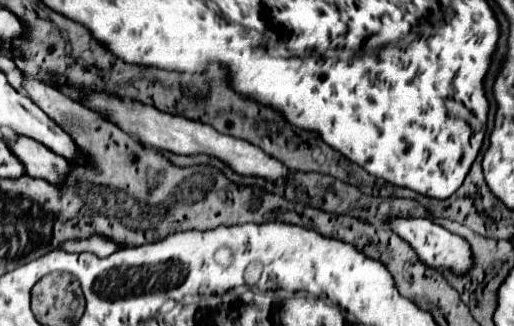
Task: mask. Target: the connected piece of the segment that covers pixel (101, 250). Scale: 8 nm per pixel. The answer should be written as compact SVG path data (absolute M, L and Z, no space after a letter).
M92 236L88 240L84 240L84 242L64 242L64 246L60 246L60 248L66 250L66 252L92 252L92 254L96 254L100 258L110 256L112 252L120 250L120 246L116 246L112 240L100 238L100 236Z

